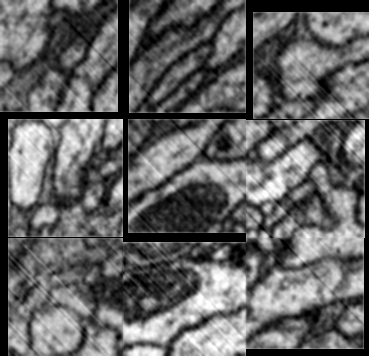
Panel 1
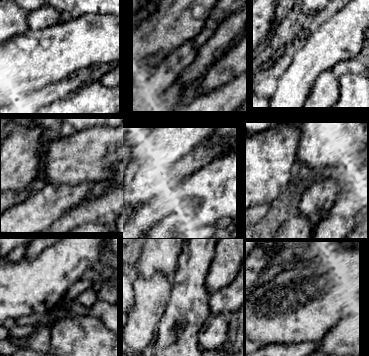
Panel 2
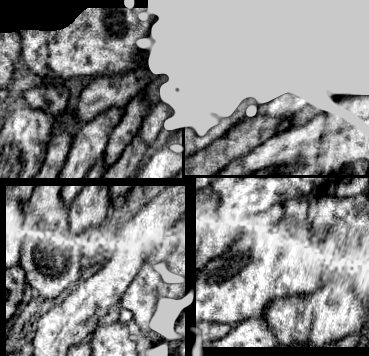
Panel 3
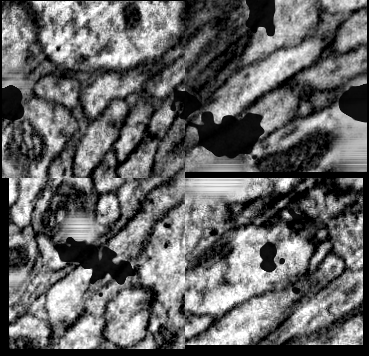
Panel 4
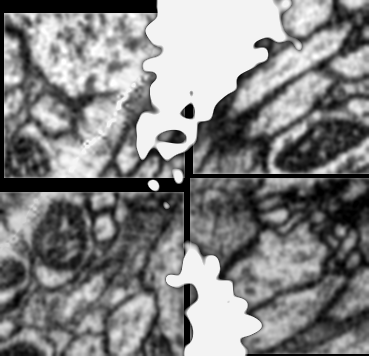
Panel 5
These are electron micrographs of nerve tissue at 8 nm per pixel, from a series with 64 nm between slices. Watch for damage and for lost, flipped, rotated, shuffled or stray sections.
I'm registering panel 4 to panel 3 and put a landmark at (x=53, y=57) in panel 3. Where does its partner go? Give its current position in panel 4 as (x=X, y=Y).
(x=73, y=37)

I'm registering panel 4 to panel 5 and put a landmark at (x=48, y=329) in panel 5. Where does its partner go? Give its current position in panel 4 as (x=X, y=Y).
(x=53, y=315)

